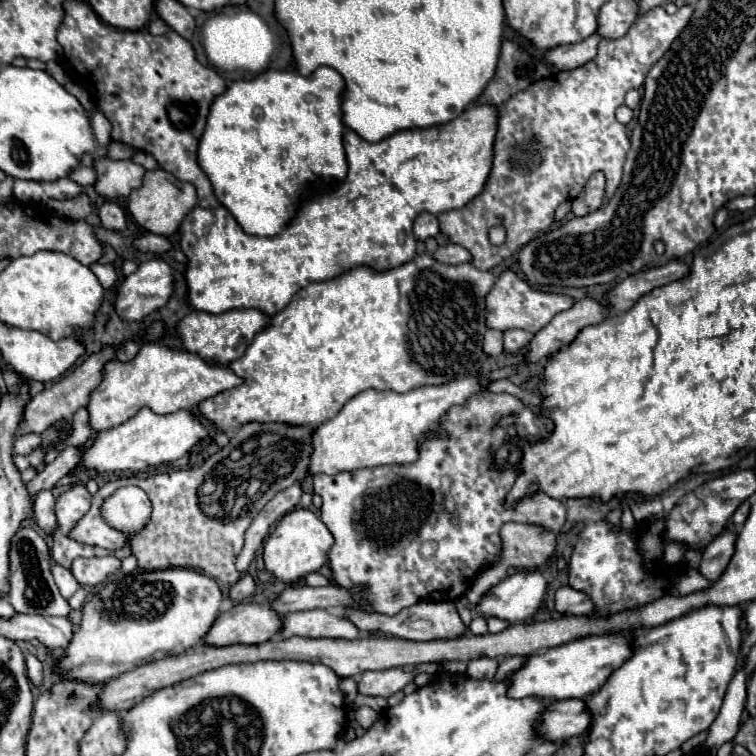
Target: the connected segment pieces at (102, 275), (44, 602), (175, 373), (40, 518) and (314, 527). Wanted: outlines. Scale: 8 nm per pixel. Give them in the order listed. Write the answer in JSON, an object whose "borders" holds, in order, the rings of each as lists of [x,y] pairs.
{"borders":[[[[93,264],[93,274],[99,278],[99,282],[105,286],[105,290],[111,290],[117,284],[117,270],[113,264]]],[[[21,528],[17,536],[11,542],[11,590],[9,590],[9,602],[17,612],[25,614],[49,614],[49,616],[69,616],[71,606],[63,596],[59,594],[53,576],[49,572],[51,556],[45,538],[33,530],[33,528]]],[[[149,342],[149,344],[143,344],[137,358],[133,358],[131,362],[119,362],[119,360],[113,360],[105,366],[105,378],[103,382],[93,390],[91,394],[91,400],[89,400],[89,418],[91,418],[91,428],[95,432],[101,432],[101,430],[109,430],[109,428],[115,428],[123,422],[127,422],[129,418],[133,418],[141,408],[149,408],[153,410],[155,414],[173,414],[181,408],[191,408],[191,406],[197,406],[199,402],[219,394],[219,392],[225,392],[225,390],[231,390],[235,386],[239,386],[243,382],[241,376],[237,376],[235,372],[229,370],[229,366],[225,364],[219,364],[219,362],[205,362],[201,356],[193,354],[193,352],[187,352],[187,350],[173,350],[173,348],[167,348],[163,344],[157,344],[157,342]]],[[[41,490],[37,494],[37,504],[33,506],[33,514],[35,514],[35,522],[37,526],[47,532],[53,534],[57,528],[57,518],[55,518],[55,500],[51,490]]],[[[297,508],[281,518],[281,522],[275,526],[275,530],[265,540],[263,548],[263,562],[265,568],[281,582],[293,584],[305,574],[319,572],[323,564],[327,562],[329,548],[333,546],[333,536],[325,528],[325,524],[307,508]]]]}

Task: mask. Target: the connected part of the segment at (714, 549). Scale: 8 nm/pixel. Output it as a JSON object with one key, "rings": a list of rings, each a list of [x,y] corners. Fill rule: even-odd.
{"rings":[[[725,530],[705,546],[703,560],[699,566],[699,570],[705,578],[709,578],[711,582],[717,582],[721,578],[721,574],[725,572],[731,556],[735,552],[735,540],[737,540],[737,534],[731,530]]]}

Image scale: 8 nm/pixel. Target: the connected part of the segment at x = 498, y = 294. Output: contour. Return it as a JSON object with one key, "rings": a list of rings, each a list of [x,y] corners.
{"rings":[[[505,270],[503,274],[499,274],[493,290],[487,296],[487,324],[489,328],[495,330],[529,330],[529,332],[539,332],[541,328],[545,328],[555,314],[569,310],[575,304],[575,298],[567,296],[567,294],[553,294],[553,292],[541,292],[531,288],[525,280],[521,280],[515,272]]]}

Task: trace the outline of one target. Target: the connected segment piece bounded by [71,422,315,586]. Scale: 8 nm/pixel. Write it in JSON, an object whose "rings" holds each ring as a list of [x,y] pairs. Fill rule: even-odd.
{"rings":[[[249,422],[239,426],[233,434],[231,440],[225,448],[215,452],[205,460],[203,466],[191,468],[191,470],[177,470],[177,472],[167,472],[167,474],[157,474],[149,478],[121,478],[115,482],[107,482],[99,492],[93,496],[91,510],[77,522],[73,528],[71,536],[77,542],[91,544],[91,546],[101,546],[109,550],[117,550],[123,546],[131,546],[133,554],[139,560],[139,568],[145,572],[153,570],[165,570],[165,568],[195,568],[205,572],[207,576],[217,578],[221,584],[235,584],[241,574],[235,568],[235,558],[243,548],[243,534],[249,528],[251,520],[263,510],[263,506],[281,490],[293,486],[293,484],[303,484],[307,480],[309,472],[309,460],[313,454],[313,426],[289,426],[283,422]],[[121,486],[139,486],[145,490],[145,494],[151,500],[151,518],[145,524],[145,528],[133,536],[123,534],[115,528],[109,528],[109,524],[101,516],[101,504],[105,498],[109,498],[115,490]]]}

